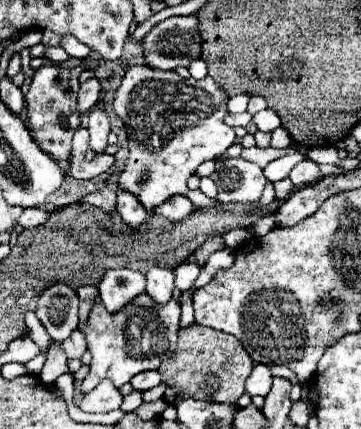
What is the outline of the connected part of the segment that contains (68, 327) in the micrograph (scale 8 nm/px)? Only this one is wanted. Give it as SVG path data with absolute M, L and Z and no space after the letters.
M67 284L47 288L39 300L35 314L53 340L65 340L77 328L77 294Z

